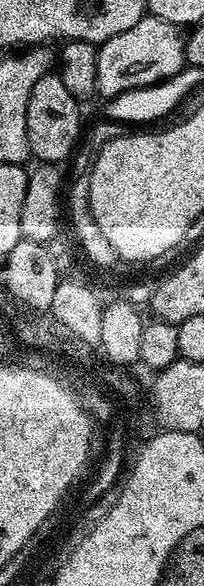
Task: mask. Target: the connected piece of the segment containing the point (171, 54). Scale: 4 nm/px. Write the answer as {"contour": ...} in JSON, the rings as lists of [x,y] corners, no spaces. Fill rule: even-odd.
{"contour":[[[145,16],[134,24],[134,28],[126,28],[126,32],[118,32],[118,36],[110,36],[110,40],[99,43],[98,80],[96,94],[104,100],[116,98],[120,93],[130,92],[139,86],[154,85],[166,81],[185,69],[183,29],[170,24],[161,18]]]}

